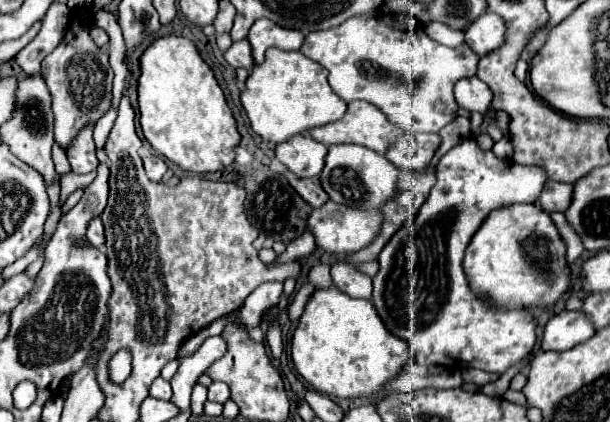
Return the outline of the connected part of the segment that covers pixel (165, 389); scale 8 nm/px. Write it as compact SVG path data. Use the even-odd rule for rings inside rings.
M156 377L154 383L150 385L150 395L156 399L170 399L172 395L172 387L168 381L164 381L162 377Z

